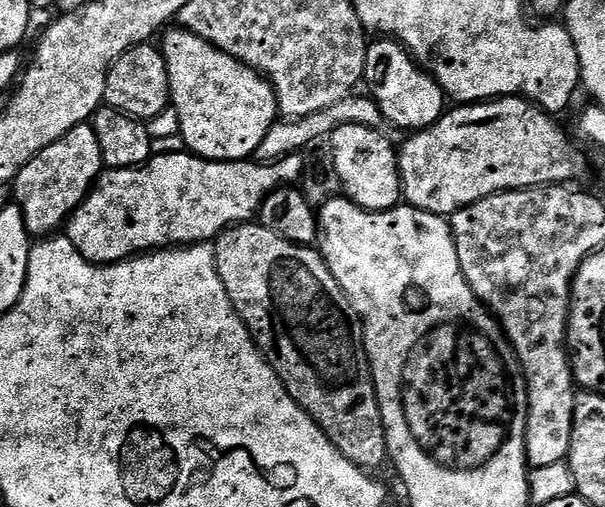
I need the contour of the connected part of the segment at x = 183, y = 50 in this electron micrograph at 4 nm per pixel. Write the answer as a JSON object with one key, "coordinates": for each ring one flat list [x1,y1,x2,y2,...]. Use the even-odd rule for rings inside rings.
{"coordinates":[[183,28,172,29,163,31,162,53,170,84,170,106,177,110,179,137,184,138,188,145,185,147,197,158,211,162,243,162,251,159,258,144,266,140,266,132,270,132,270,128,278,120,275,88,264,75,251,70,245,62,239,62,214,44,202,40,202,36]]}

